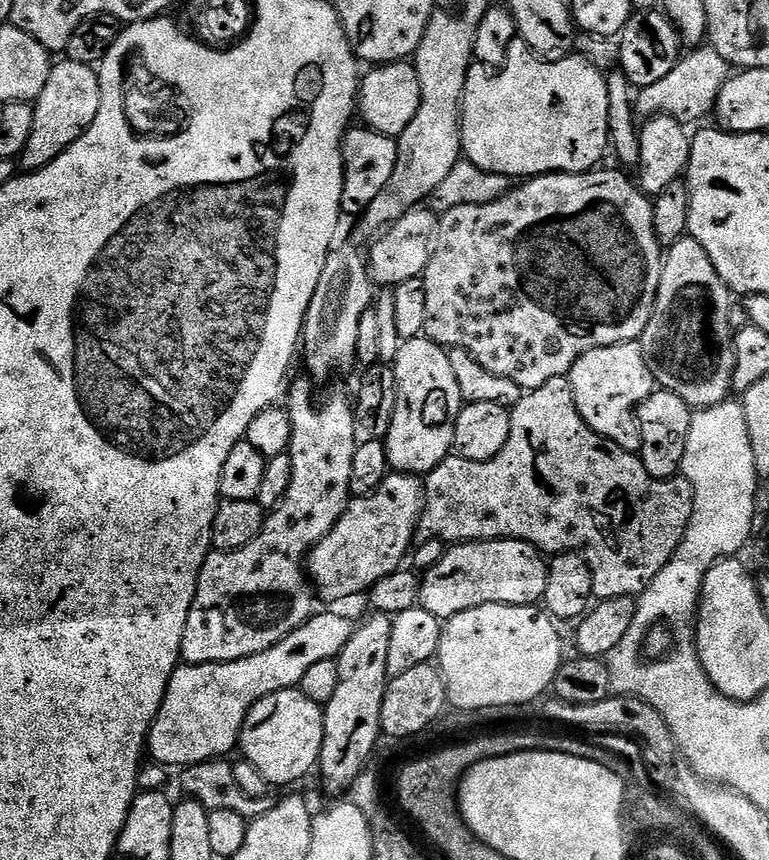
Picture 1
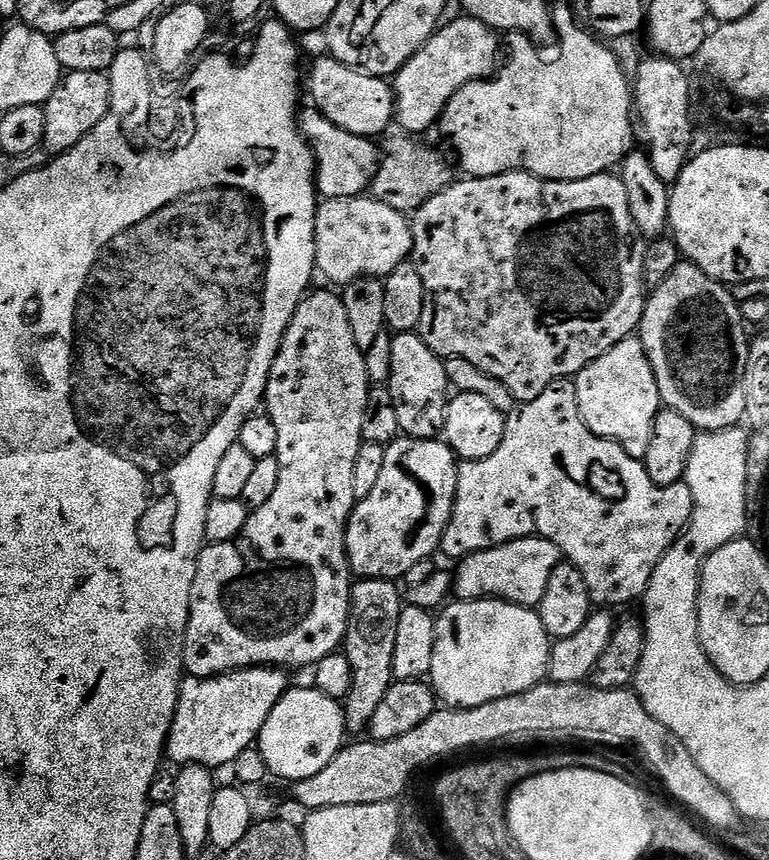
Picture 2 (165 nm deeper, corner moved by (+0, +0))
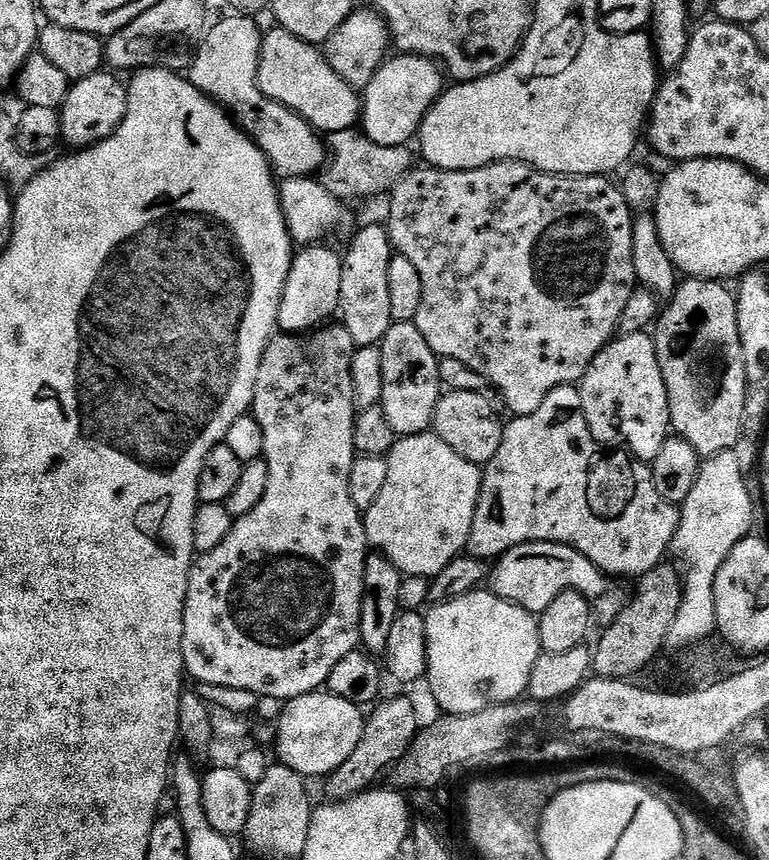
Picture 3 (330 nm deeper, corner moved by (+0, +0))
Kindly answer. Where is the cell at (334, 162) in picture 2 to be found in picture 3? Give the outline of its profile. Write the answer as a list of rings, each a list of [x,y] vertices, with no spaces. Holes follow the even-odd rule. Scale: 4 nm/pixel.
[[[251,15],[218,21],[199,41],[197,48],[200,49],[192,60],[192,69],[186,72],[187,79],[198,91],[215,100],[234,117],[241,130],[260,147],[273,173],[281,181],[315,177],[322,168],[325,145],[311,124],[262,94],[256,81],[256,61],[260,59],[261,39],[262,34]]]

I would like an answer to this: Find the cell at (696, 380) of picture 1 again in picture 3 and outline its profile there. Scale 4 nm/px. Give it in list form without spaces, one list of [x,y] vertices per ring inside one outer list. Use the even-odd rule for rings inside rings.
[[[685,279],[663,305],[654,325],[658,366],[662,366],[662,378],[666,382],[666,394],[670,402],[671,431],[690,442],[701,458],[735,449],[738,434],[742,430],[749,386],[738,334],[736,298],[724,288],[727,287],[723,283],[714,280]]]

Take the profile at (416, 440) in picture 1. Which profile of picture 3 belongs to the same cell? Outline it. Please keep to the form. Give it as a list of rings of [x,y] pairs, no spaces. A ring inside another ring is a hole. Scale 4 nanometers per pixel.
[[[393,322],[384,339],[378,345],[382,354],[382,398],[379,405],[383,408],[390,426],[394,426],[397,437],[420,436],[432,427],[432,419],[442,395],[440,382],[440,360],[426,346],[426,338],[412,322]]]

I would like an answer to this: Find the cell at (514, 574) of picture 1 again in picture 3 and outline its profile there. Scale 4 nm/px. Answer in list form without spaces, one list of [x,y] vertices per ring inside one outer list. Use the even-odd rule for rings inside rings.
[[[538,542],[514,546],[502,554],[491,565],[487,587],[498,598],[511,604],[522,606],[527,612],[539,614],[558,598],[563,592],[577,592],[594,605],[594,616],[597,621],[610,622],[628,603],[629,593],[624,592],[623,583],[605,576],[602,570],[594,566],[581,552],[565,544]]]

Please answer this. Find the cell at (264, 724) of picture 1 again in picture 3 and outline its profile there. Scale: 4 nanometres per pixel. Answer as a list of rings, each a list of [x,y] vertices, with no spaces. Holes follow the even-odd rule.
[[[311,692],[287,701],[281,708],[284,709],[276,724],[276,752],[280,755],[277,757],[279,763],[303,778],[328,777],[354,754],[354,746],[358,746],[358,738],[362,738],[366,716],[361,705],[346,702],[346,698],[338,698],[333,692]]]

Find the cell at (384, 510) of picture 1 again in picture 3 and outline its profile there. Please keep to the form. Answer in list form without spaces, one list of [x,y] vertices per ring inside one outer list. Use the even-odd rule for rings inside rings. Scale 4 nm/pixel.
[[[431,431],[420,436],[401,436],[392,451],[388,453],[390,471],[386,477],[386,486],[378,494],[374,506],[363,513],[364,529],[369,549],[387,558],[405,577],[437,576],[454,558],[467,549],[470,538],[470,526],[474,526],[474,510],[478,506],[478,494],[482,486],[481,465],[454,454],[442,438]]]

